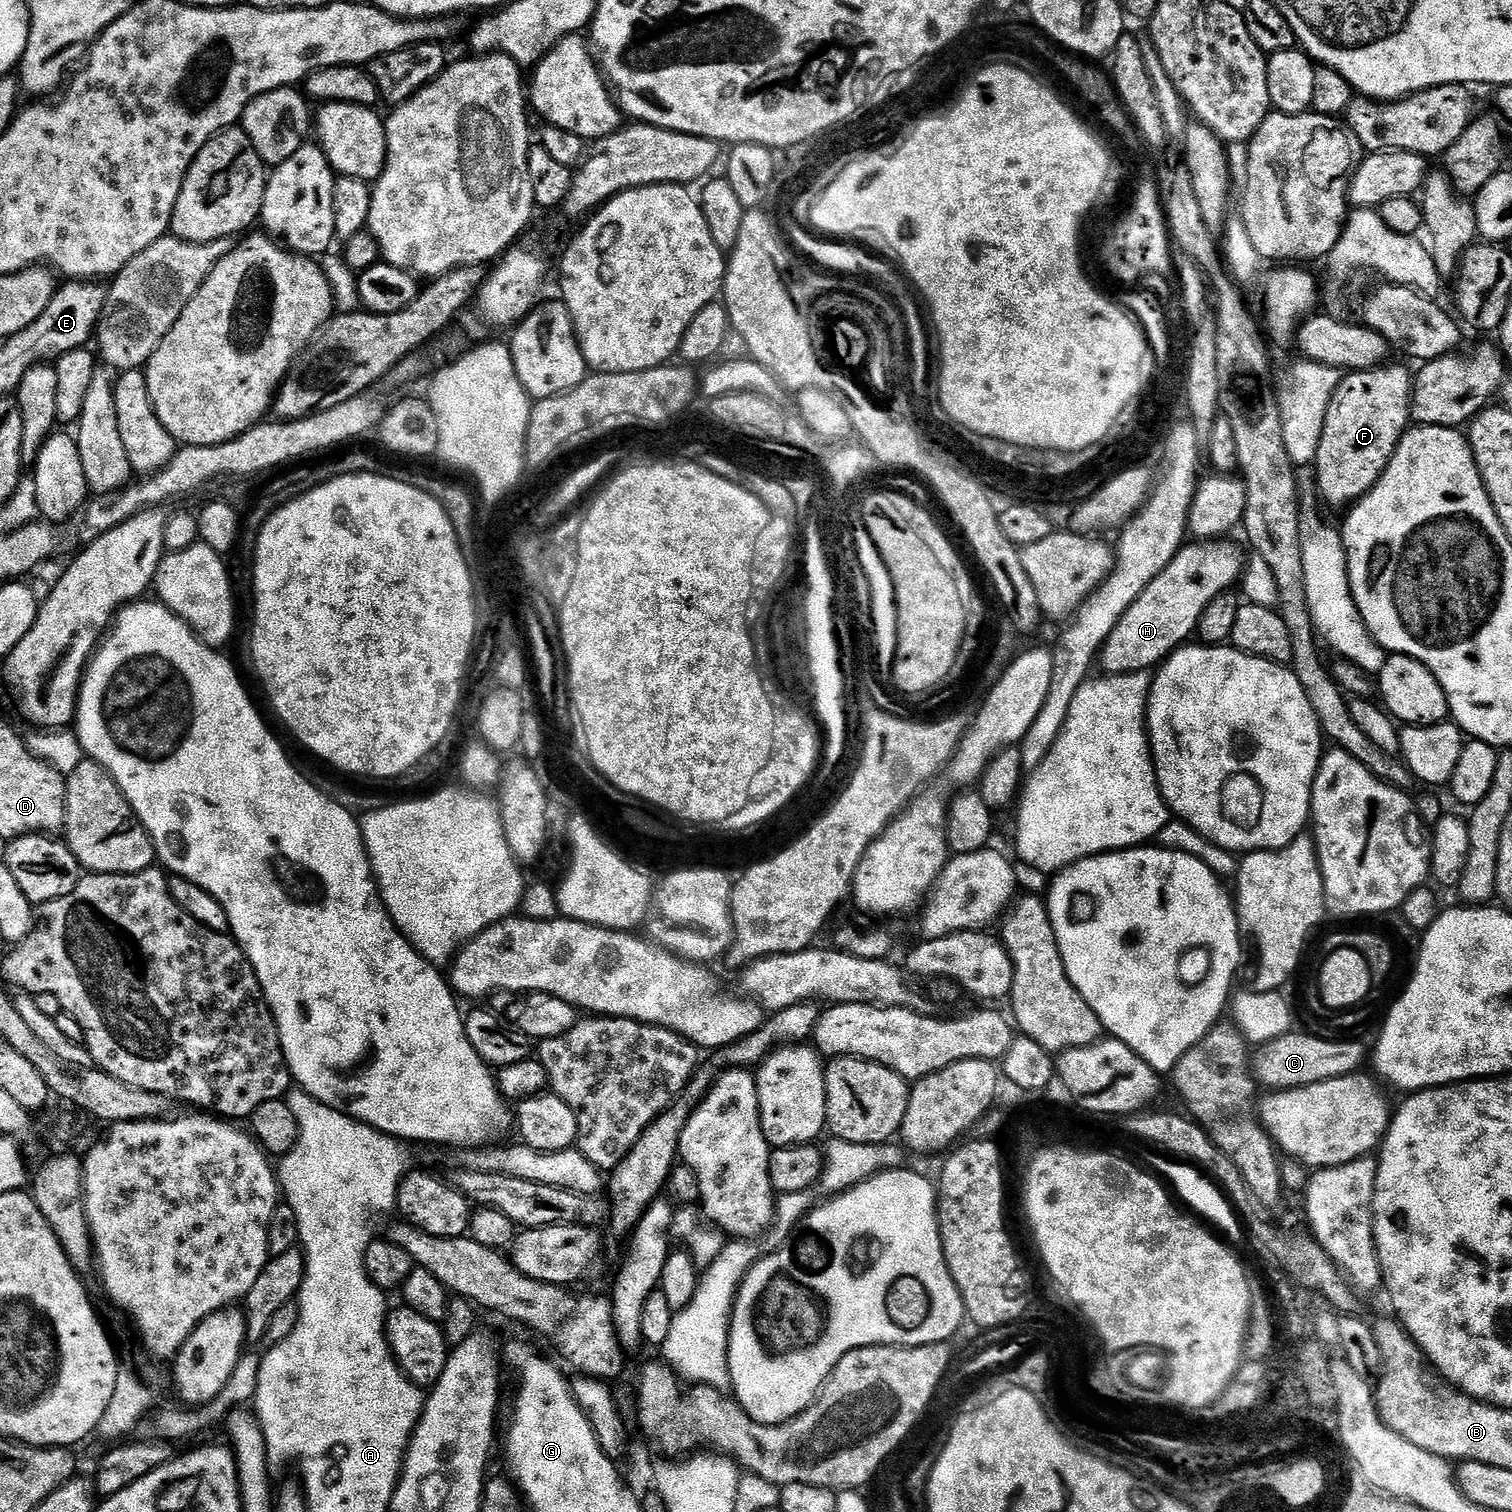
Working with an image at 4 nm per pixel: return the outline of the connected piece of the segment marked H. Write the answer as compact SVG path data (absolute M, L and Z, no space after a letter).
M1217 538L1207 542L1196 542L1200 544L1189 543L1181 548L1179 554L1170 562L1170 566L1166 566L1166 570L1162 570L1162 574L1158 574L1158 578L1154 578L1154 582L1150 582L1146 590L1142 590L1134 606L1130 606L1130 610L1122 614L1118 626L1102 649L1105 673L1147 672L1155 669L1187 641L1184 639L1188 635L1191 637L1195 633L1196 624L1202 618L1202 610L1206 610L1206 606L1210 606L1214 598L1218 598L1223 592L1233 591L1241 583L1246 556L1240 553L1238 545L1231 544L1230 541L1228 538Z

